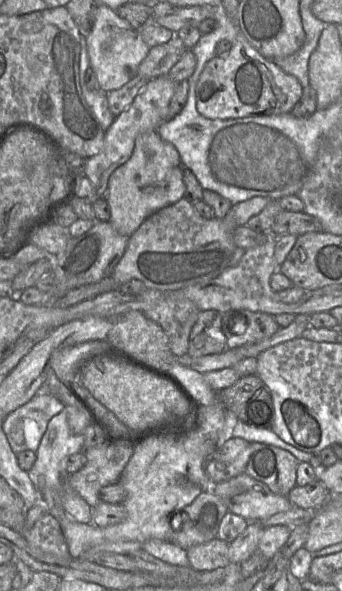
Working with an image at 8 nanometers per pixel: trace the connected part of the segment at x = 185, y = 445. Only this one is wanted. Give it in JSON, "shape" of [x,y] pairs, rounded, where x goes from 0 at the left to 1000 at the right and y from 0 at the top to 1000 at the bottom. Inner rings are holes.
{"shape":[[[635,673],[623,685],[588,687],[585,714],[570,728],[518,741],[439,739],[398,751],[345,816],[368,832],[357,853],[371,873],[339,888],[289,892],[272,885],[222,882],[187,866],[175,834],[143,824],[120,805],[99,804],[96,821],[114,834],[117,851],[129,851],[135,866],[158,873],[175,887],[208,942],[243,944],[257,931],[345,915],[401,915],[418,920],[459,912],[512,919],[512,898],[532,888],[532,863],[588,834],[614,831],[617,816],[599,797],[599,785],[661,748],[649,748],[655,721],[655,687]]]}

